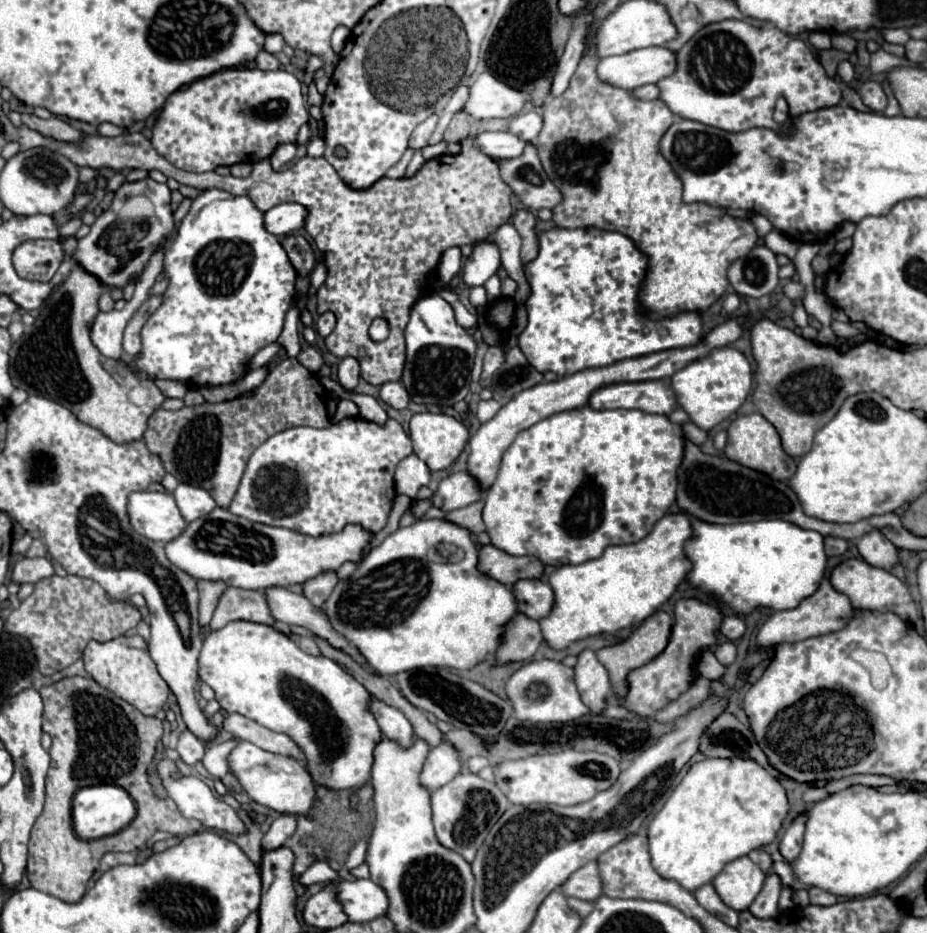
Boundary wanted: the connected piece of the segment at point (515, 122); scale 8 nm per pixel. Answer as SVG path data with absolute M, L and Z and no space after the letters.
M529 111L529 113L519 113L509 119L509 131L517 135L521 141L533 141L543 127L543 119L539 113Z

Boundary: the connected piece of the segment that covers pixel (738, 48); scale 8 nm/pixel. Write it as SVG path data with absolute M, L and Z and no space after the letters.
M719 21L703 27L677 51L677 69L673 75L657 83L659 99L673 111L673 115L683 119L693 119L723 131L747 131L753 127L779 129L773 121L773 109L777 97L785 97L791 115L801 115L821 107L833 107L841 103L841 83L829 77L819 63L815 51L811 51L801 39L785 35L777 27L753 27L745 21Z

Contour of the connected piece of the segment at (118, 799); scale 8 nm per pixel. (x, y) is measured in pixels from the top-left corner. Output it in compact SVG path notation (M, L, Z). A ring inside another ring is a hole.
M117 785L83 787L73 795L71 817L73 817L73 829L81 839L105 837L121 831L125 825L131 823L131 819L135 817L135 803L129 797L129 793L125 793L125 789Z

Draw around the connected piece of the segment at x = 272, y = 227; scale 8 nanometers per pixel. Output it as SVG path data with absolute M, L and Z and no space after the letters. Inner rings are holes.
M281 203L265 213L265 227L273 235L289 235L305 225L307 211L299 203Z

